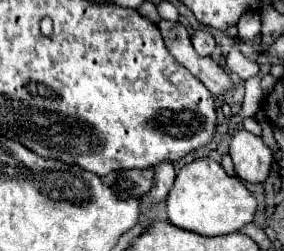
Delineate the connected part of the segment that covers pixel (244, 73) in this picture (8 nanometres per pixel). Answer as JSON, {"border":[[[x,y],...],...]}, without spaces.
{"border":[[[236,48],[230,50],[230,54],[228,54],[228,58],[226,58],[226,64],[228,64],[228,68],[230,68],[232,72],[236,72],[242,80],[248,80],[250,76],[256,76],[258,70],[260,70],[260,66],[258,66],[256,62],[250,62],[248,58],[244,58]]]}

